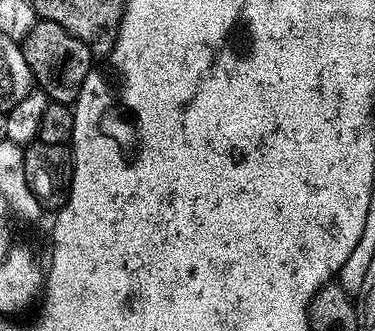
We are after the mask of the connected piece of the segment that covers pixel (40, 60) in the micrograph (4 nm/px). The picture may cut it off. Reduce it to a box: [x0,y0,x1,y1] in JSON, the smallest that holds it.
[22,19,94,104]

